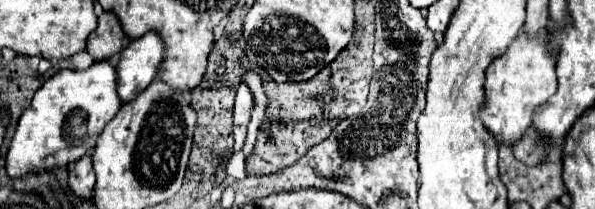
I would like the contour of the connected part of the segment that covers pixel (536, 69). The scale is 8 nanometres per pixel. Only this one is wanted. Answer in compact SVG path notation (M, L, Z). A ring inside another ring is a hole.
M547 29L535 39L527 39L525 31L513 41L505 55L497 57L485 71L485 97L481 103L481 121L487 133L501 145L515 145L533 123L533 111L543 105L557 89L553 57L545 53Z

